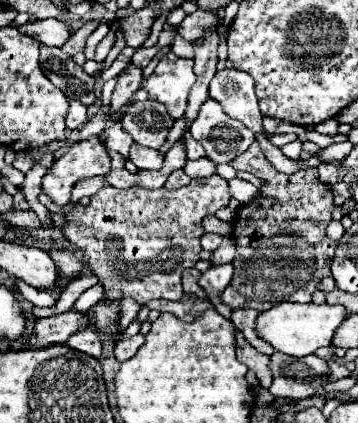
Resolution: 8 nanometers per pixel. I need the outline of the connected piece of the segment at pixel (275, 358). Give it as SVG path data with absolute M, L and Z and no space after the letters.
M275 352L271 356L271 370L273 370L273 384L269 392L275 398L285 400L301 400L313 396L323 386L323 376L329 376L329 364L315 354L297 360L293 356L285 356Z

